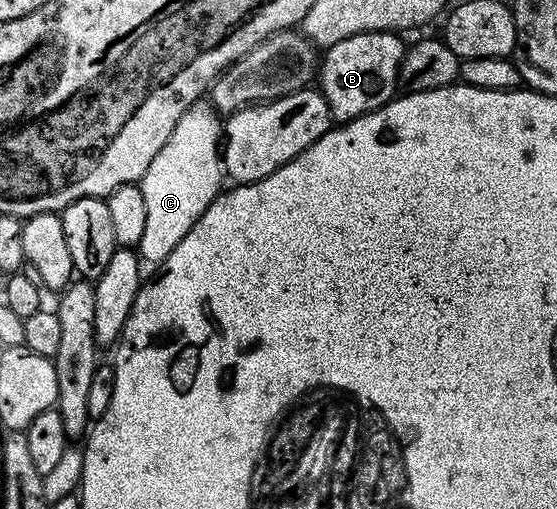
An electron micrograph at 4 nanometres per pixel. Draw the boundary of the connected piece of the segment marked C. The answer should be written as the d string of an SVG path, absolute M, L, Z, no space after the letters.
M202 106L189 107L184 117L180 117L176 129L172 129L172 137L168 137L168 145L164 145L164 149L156 153L156 161L148 165L148 173L141 181L144 205L148 209L148 221L144 225L144 237L140 237L136 250L147 264L150 262L161 265L166 262L172 249L180 245L182 238L205 213L223 186L220 115L213 106Z

